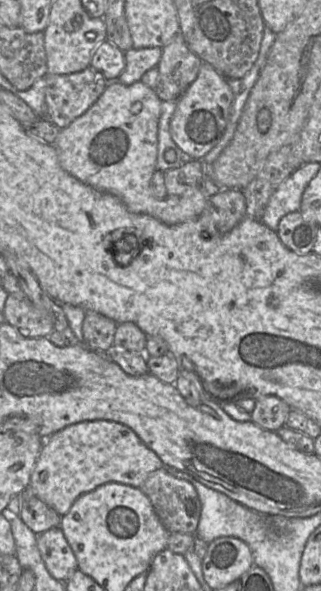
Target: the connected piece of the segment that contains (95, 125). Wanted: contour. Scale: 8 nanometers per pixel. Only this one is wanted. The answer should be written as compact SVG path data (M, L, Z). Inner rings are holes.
M119 80L110 81L97 101L84 114L73 120L67 127L60 129L53 145L56 148L60 166L66 172L96 190L116 196L130 213L146 214L171 226L200 216L205 210L207 197L201 188L190 188L181 195L167 195L163 200L156 199L151 192L151 178L157 170L161 102L155 89L148 87L142 81L131 85L125 85ZM136 102L142 104L142 109L138 114L133 114L131 107Z

